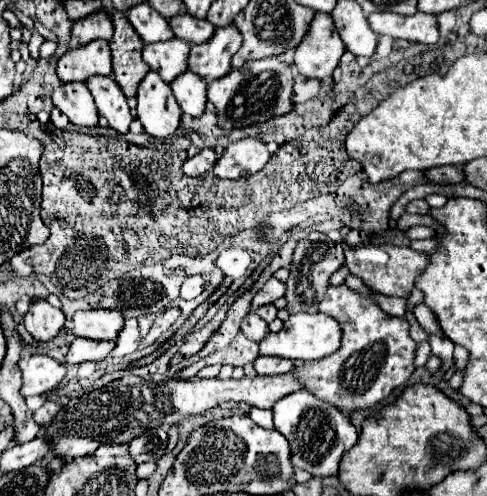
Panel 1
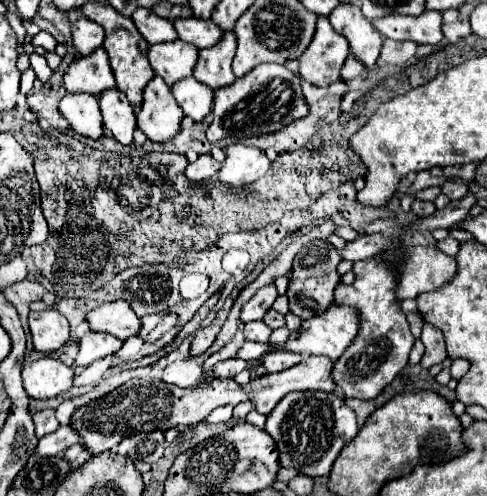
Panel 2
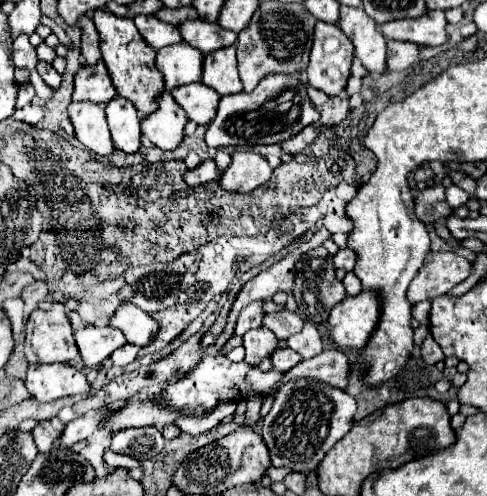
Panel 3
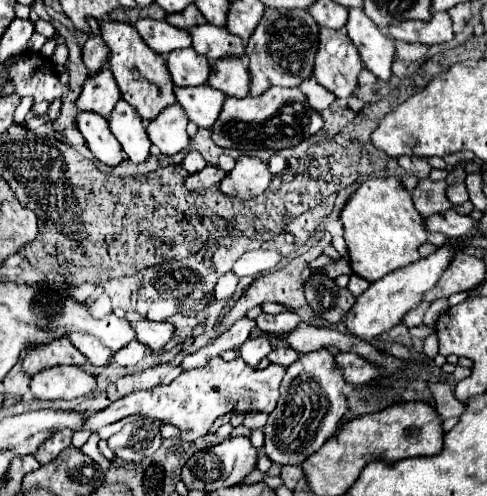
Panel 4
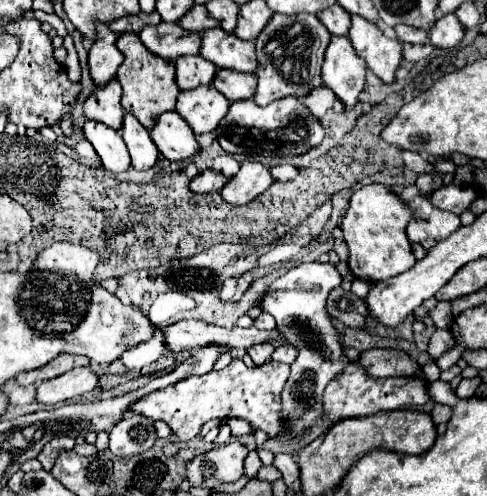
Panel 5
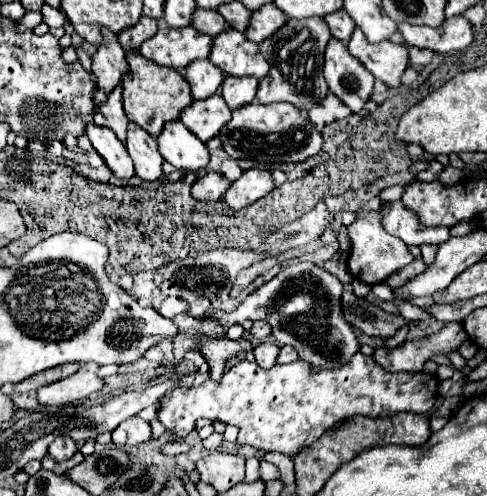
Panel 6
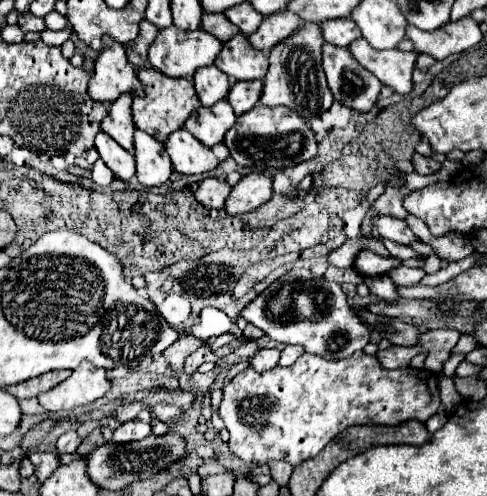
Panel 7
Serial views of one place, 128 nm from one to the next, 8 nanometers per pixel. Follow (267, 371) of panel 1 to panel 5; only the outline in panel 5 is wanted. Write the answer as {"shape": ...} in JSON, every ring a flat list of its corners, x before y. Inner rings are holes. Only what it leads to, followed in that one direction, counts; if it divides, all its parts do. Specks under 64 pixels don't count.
{"shape":[[282,344,282,346,278,346,278,348,274,350,272,360,284,362,284,364,292,364,296,356,298,356,298,352,296,352,296,348,292,348,292,344]]}

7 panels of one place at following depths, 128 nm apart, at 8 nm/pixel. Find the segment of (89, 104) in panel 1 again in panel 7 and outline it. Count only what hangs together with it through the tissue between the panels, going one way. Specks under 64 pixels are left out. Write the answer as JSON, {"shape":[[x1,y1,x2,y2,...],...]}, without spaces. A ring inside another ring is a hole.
{"shape":[[106,132,96,134,94,146,96,146,100,158,104,160,104,164,114,172,116,178,130,180,134,176,134,172,136,172,134,156,130,152,126,152,120,144,116,144,116,140,112,140]]}

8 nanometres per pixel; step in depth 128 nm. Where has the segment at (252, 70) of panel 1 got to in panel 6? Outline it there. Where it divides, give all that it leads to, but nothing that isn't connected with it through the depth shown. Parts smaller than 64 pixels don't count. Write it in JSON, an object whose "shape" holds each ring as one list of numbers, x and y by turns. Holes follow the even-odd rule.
{"shape":[[252,102,244,108,236,108,232,110,230,122,220,130,218,136,230,158,246,158,260,164,302,162,318,154,324,142,316,126,294,104,286,102,274,102,268,106]]}

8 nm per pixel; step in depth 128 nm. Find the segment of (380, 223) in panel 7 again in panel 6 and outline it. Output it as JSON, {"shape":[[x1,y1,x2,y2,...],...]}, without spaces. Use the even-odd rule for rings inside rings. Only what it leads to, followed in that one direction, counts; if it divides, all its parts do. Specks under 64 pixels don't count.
{"shape":[[402,200,390,202,384,218,384,228,404,240,408,246,422,244,442,244,450,238,450,228,428,228,416,220,416,214,410,208,404,208]]}

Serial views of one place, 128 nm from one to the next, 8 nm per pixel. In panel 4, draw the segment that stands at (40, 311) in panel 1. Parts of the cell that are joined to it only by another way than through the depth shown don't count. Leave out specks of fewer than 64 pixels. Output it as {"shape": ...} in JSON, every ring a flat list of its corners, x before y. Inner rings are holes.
{"shape":[[66,336,62,338,54,338,50,342,44,344,34,344,32,348,28,348,24,360,22,360,22,368,26,374,34,376,36,372,48,368,48,366,56,366,56,364,86,364,86,356,82,352,78,352,74,348,74,344,70,344,70,340]]}

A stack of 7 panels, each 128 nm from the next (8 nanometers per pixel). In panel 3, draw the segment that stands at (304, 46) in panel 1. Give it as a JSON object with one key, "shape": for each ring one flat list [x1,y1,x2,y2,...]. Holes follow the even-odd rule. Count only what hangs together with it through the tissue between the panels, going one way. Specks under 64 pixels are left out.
{"shape":[[318,22,314,30,314,44,308,62,308,84,326,92,338,94,350,76,354,46,336,24]]}

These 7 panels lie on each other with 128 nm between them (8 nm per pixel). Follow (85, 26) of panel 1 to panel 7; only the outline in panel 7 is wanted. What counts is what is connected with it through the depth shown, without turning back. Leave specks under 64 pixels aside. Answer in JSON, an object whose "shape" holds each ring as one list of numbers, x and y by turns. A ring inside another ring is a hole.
{"shape":[[104,36,104,48,96,60,94,76,88,82,88,94,98,102,114,102,122,92,132,90,140,90,140,82,126,60,124,46]]}

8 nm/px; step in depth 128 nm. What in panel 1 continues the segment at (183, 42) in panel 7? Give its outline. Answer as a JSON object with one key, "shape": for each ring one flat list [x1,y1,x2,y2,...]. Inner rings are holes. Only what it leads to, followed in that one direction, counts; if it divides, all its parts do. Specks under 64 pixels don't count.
{"shape":[[146,2,136,4,136,8,130,8,124,16,132,24,132,28,138,32,138,36,144,40,144,44,174,38,174,32,170,30,168,20,162,18,158,12,154,12]]}

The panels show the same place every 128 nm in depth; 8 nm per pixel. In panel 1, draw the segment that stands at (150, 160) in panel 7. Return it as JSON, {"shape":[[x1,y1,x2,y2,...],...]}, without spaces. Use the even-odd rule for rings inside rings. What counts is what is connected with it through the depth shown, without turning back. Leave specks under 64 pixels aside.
{"shape":[[92,76,86,80,90,94,94,96,98,112,108,120,108,124,118,132,128,132,132,122,130,108,126,104,126,96,112,76]]}

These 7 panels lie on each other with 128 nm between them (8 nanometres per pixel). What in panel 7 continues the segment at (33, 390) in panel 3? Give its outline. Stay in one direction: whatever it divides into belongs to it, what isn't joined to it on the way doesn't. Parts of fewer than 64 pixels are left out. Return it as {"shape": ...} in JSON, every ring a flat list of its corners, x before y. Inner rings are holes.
{"shape":[[84,360,70,378,60,382,54,390,48,390,38,396,40,404,48,412,74,410,76,406,86,406,102,398,110,390,104,368,96,368,92,362]]}

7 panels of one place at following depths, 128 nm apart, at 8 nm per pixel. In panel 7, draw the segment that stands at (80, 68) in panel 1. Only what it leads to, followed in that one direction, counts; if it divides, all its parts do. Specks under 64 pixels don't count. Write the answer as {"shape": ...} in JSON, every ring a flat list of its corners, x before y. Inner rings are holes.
{"shape":[[130,94,120,96,120,100,112,102,108,116,102,120,102,130,106,134,110,134,128,152,132,152,132,148,134,148,132,134,136,130,136,126,132,122,132,114,130,114,130,104,132,104]]}

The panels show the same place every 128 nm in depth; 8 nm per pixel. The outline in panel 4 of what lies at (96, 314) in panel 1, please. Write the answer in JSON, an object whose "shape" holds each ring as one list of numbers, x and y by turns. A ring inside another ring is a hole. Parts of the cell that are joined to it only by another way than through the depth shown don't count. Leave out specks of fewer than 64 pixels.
{"shape":[[140,320,132,322,132,328,136,332,136,340,148,346,152,352,158,352,170,338,172,338,172,324,168,322,154,322,154,320]]}

